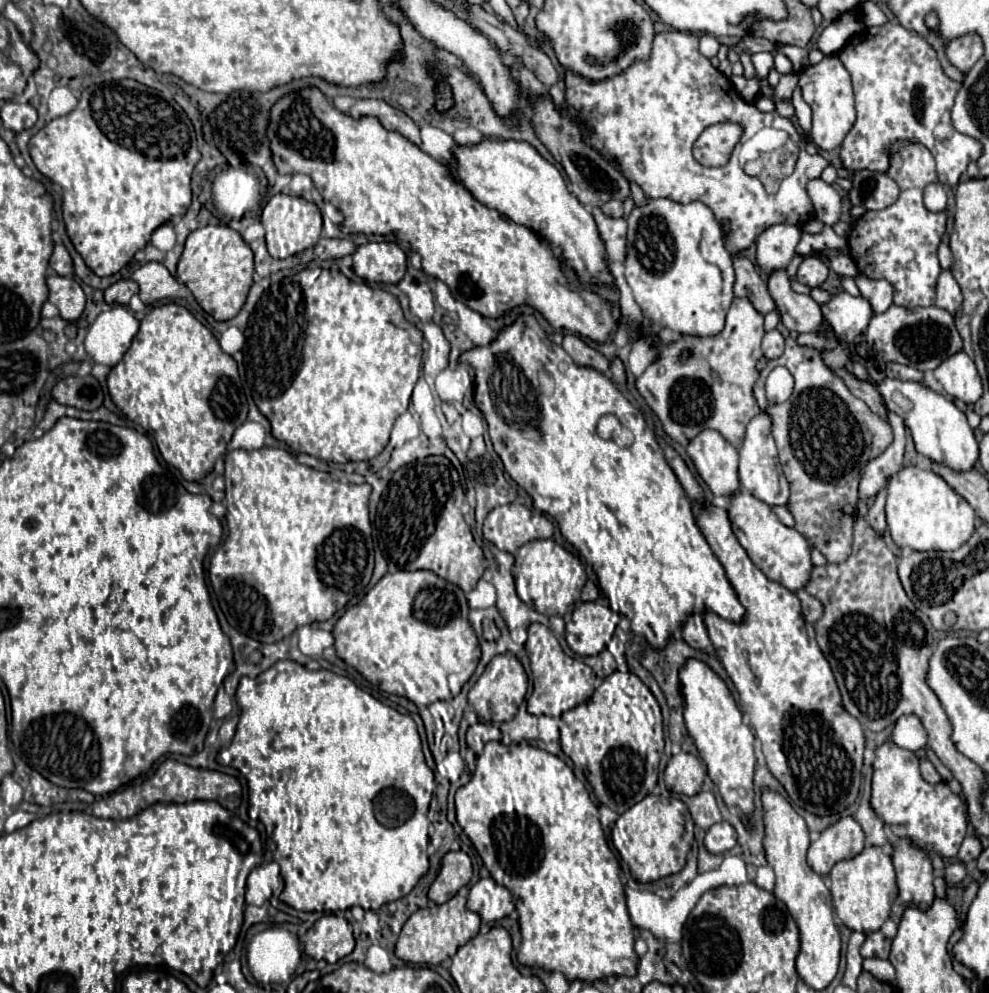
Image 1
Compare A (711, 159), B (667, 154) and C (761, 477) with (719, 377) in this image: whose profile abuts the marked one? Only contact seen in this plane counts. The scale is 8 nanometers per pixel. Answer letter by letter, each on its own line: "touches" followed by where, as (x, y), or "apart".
A: apart
B: apart
C: touches (748, 424)

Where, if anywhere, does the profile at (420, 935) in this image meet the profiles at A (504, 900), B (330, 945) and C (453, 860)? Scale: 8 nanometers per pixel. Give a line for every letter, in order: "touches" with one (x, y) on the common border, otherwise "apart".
A: touches (473, 911)
B: apart
C: touches (444, 902)

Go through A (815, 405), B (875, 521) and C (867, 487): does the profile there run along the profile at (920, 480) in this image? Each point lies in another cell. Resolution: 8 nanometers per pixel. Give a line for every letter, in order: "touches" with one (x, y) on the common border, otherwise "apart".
A: apart
B: touches (885, 508)
C: touches (893, 474)

